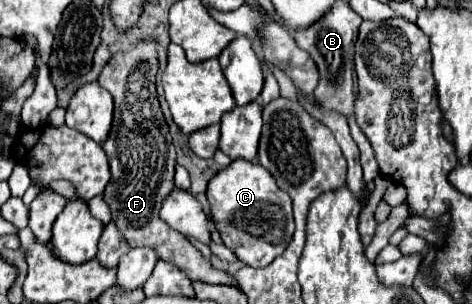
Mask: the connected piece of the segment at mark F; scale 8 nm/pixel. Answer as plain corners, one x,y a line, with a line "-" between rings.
142,41
132,51
118,53
98,77
98,83
104,89
108,89
110,95
114,97
112,131
108,139
102,143
112,171
110,181
116,183
104,189
104,201
112,211
112,223
116,223
118,231
132,249
134,247
154,249
160,261
172,263
174,267
182,269
188,275
188,279
202,283
236,285
232,275
216,271
210,263
206,263
202,253
194,249
194,245
188,239
184,239
184,235
172,231
158,215
164,199
174,189
176,151
156,97
156,71
158,71
156,43

